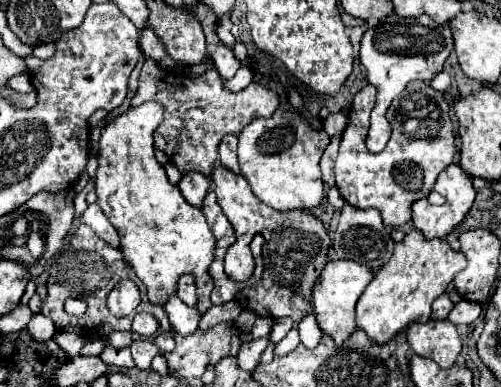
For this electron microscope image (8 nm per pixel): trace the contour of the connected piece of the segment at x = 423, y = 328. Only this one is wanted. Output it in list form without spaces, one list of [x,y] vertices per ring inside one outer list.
[[[450,320],[416,322],[406,330],[408,344],[418,356],[436,360],[438,366],[450,368],[462,350],[462,340]]]

